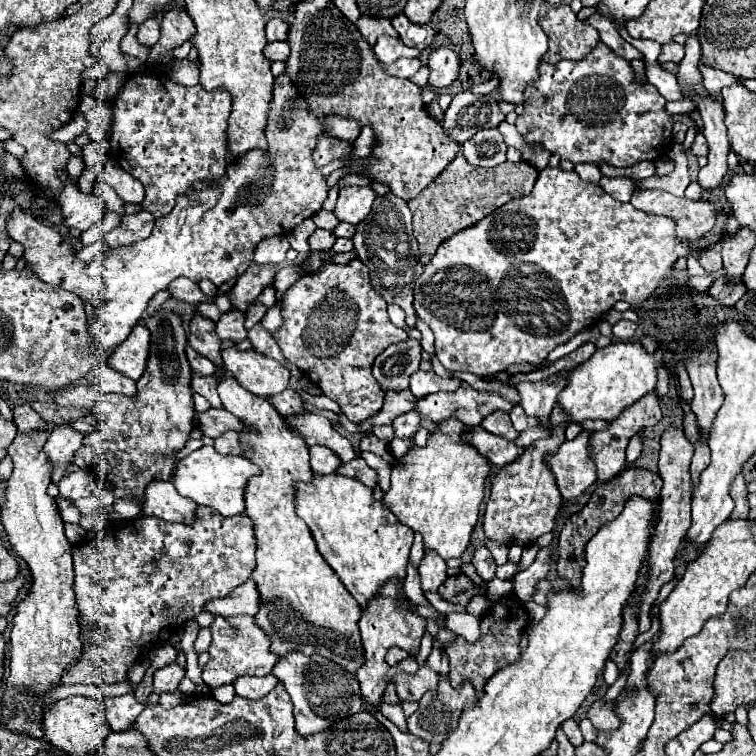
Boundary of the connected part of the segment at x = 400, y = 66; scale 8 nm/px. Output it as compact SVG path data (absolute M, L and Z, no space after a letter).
M401 58L397 60L393 66L385 66L385 72L387 74L393 74L393 76L401 76L401 78L411 78L419 68L421 68L421 60L419 58Z

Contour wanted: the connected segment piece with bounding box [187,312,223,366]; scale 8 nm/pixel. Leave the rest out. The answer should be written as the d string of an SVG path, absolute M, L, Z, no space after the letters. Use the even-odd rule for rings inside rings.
M195 312L191 326L189 326L189 338L187 338L189 346L193 350L197 350L199 354L205 354L209 360L215 362L215 366L219 366L221 360L221 342L215 334L215 322L211 322L209 318L203 318L201 314Z

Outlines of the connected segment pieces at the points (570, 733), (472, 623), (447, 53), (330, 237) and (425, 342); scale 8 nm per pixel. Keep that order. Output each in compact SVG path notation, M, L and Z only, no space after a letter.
M569 718L561 728L565 730L565 734L567 734L567 738L569 738L569 742L573 746L581 746L583 744L583 734L581 734L581 730L579 730L579 726L577 726L577 722L573 718Z
M467 612L463 614L447 614L447 628L453 630L455 634L463 636L467 642L477 642L481 638L479 630L479 620Z
M439 46L429 56L429 68L431 68L429 84L433 88L447 88L457 78L459 66L461 66L459 56L449 46Z
M317 228L317 230L309 236L307 242L309 242L311 252L313 252L313 250L329 250L329 248L333 246L333 242L335 242L335 234L329 232L329 230Z
M417 318L417 330L423 334L423 338L421 338L421 346L423 346L423 350L425 352L429 352L429 356L433 358L435 356L435 346L433 346L433 332Z

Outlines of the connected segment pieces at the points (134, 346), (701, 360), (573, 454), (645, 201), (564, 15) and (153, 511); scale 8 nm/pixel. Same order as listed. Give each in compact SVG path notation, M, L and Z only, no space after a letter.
M137 324L133 326L129 338L113 350L113 354L109 356L109 366L131 380L139 380L147 364L147 350L149 330L143 324Z
M703 352L687 362L687 372L691 378L691 384L695 388L695 398L691 402L691 410L697 416L699 426L705 430L705 434L711 434L715 414L723 404L723 392L717 382L715 374L715 362L717 354L713 352Z
M581 432L575 440L563 442L555 454L545 458L545 464L553 472L563 500L577 498L597 480L595 466L587 450L589 436L591 432Z
M643 190L635 192L631 204L639 210L653 212L653 214L665 214L677 222L677 228L681 228L681 234L677 234L679 242L683 238L697 240L703 234L707 234L715 224L715 206L705 200L689 200L679 198L667 192L659 190Z
M569 4L549 10L539 24L549 38L545 60L557 64L559 60L583 60L599 42L599 32L587 22L581 22Z
M153 480L145 488L145 516L157 516L169 522L191 524L195 520L195 508L197 504L181 496L169 480Z

